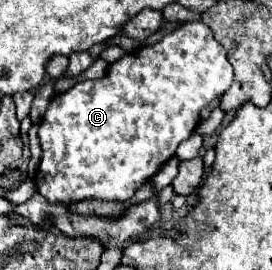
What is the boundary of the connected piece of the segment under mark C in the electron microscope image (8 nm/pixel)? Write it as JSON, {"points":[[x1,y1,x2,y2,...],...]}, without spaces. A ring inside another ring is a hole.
{"points":[[201,20,185,22,175,32,163,36,161,42,157,42,153,46,141,46,135,52,125,54,121,60,117,60,117,62,113,62,109,66,109,70,107,70,107,74,103,78,99,78,99,80,81,80,73,88,69,88,67,92,61,92,61,94,53,96,53,100,47,106,47,112,45,112,45,116,41,120,41,126,39,126,39,140,41,140,43,156,41,156,41,164,39,164,39,168,35,172,35,178,33,178,35,184,37,184,37,190,53,204,55,202,73,204,73,202,81,202,81,200,87,200,87,198,119,200,119,202,129,200,137,192,137,188,143,186,161,168,161,164,165,164,165,160,175,156,175,150,177,150,179,142,187,140,193,134,193,130,197,128,197,124,199,124,199,110,205,104,209,104,213,98,223,94,229,88,231,82,233,82,233,66,227,60,227,52,221,46,221,42,213,36,211,28,207,28,207,24,201,24]]}

